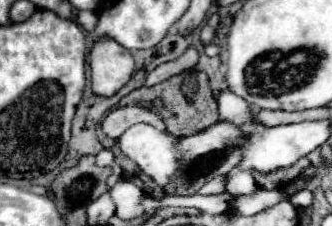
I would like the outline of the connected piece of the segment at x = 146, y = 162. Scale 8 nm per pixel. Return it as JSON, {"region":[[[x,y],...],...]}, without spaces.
{"region":[[[139,123],[119,137],[119,147],[145,175],[169,193],[169,181],[173,181],[173,169],[177,165],[177,141],[181,139],[167,131]]]}

